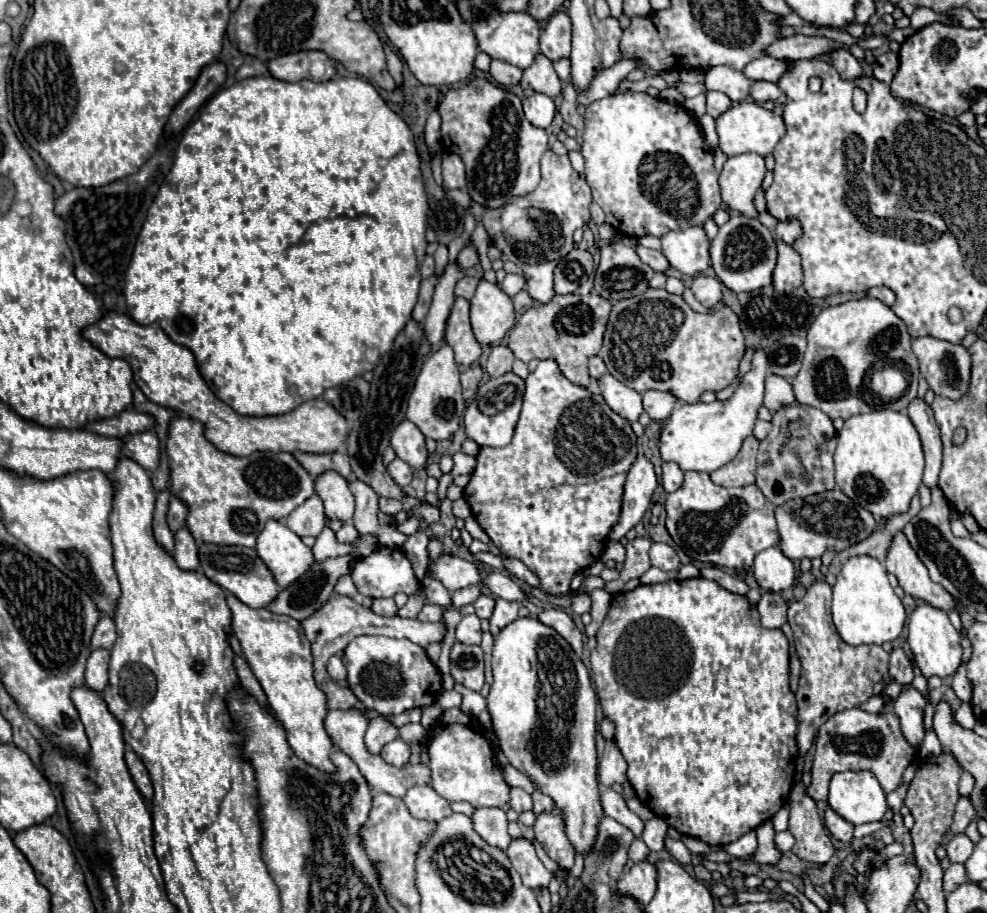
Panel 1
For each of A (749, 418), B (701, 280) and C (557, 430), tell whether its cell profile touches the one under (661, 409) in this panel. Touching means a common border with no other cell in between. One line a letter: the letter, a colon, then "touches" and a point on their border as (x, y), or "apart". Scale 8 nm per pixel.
A: touches (671, 414)
B: apart
C: apart

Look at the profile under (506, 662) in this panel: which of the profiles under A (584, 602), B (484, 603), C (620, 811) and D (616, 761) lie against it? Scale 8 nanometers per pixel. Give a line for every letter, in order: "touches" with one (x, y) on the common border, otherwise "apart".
A: apart
B: apart
C: touches (601, 802)
D: touches (598, 773)

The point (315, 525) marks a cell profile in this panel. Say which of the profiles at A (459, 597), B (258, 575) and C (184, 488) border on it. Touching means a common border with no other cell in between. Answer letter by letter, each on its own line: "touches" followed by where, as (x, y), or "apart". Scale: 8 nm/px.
A: apart
B: apart
C: touches (297, 507)

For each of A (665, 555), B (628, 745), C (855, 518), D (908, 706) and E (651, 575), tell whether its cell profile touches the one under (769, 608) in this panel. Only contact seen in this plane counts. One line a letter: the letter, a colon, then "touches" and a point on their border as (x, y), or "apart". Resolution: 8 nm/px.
A: apart
B: touches (761, 623)
C: apart
D: apart
E: apart

